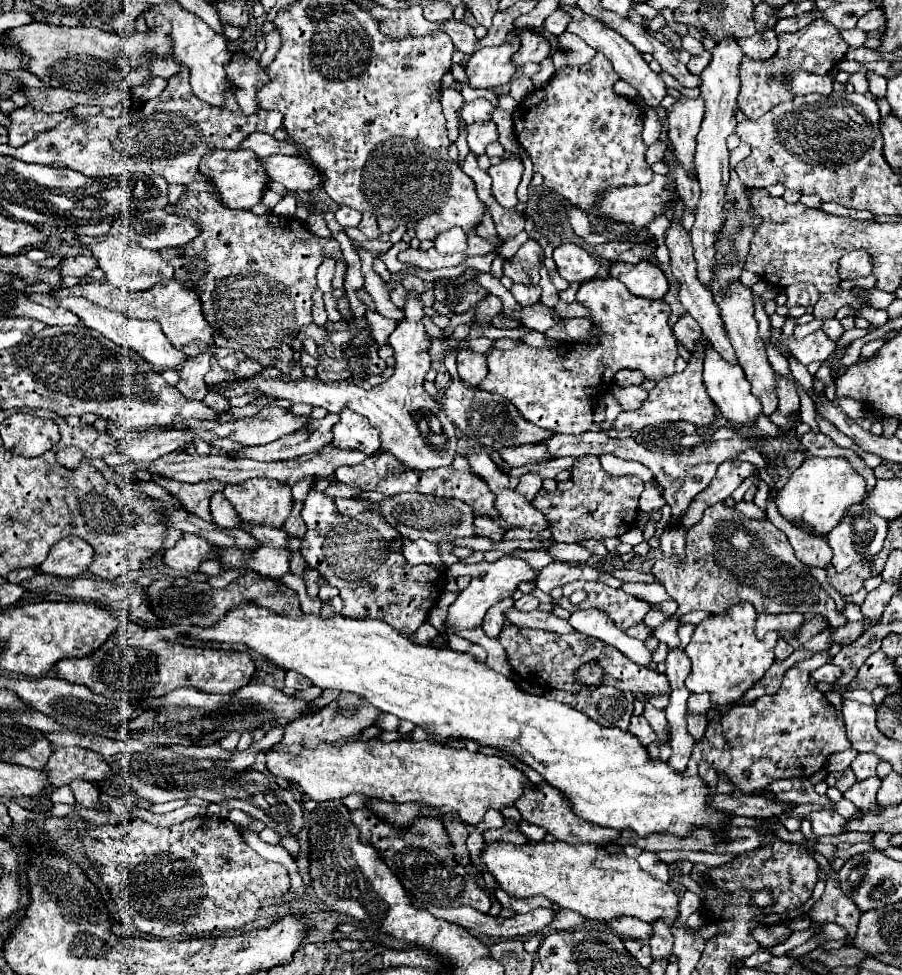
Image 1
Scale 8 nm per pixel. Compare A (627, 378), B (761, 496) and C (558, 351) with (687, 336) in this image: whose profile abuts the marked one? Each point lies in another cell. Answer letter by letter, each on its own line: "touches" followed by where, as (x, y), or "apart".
A: apart
B: apart
C: touches (674, 336)

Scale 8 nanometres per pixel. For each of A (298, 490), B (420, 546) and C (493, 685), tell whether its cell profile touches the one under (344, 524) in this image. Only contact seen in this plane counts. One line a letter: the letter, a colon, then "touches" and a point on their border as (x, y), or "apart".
A: touches (307, 495)
B: touches (419, 563)
C: touches (377, 619)

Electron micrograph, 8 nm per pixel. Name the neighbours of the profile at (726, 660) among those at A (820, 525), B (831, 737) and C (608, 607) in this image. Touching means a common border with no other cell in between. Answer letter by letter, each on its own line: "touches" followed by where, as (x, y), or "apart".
A: apart
B: touches (730, 710)
C: apart

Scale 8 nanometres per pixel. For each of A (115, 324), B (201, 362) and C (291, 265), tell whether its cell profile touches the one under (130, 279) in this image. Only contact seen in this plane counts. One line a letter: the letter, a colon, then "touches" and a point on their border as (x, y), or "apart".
A: apart
B: apart
C: touches (167, 262)

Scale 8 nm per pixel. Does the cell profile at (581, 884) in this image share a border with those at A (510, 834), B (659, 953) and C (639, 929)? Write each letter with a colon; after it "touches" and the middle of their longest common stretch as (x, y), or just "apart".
A: touches (494, 841)
B: touches (664, 923)
C: touches (630, 917)

